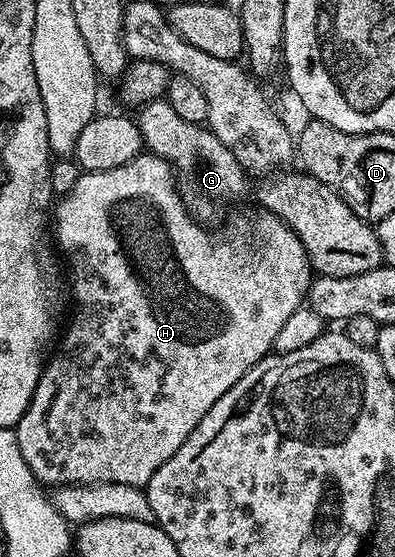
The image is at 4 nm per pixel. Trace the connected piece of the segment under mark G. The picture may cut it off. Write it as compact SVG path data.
M166 99L153 100L150 104L144 104L138 112L137 123L143 135L146 151L150 155L160 156L174 169L173 175L179 185L183 205L198 223L204 226L211 225L210 223L218 218L226 204L231 204L246 194L248 173L239 163L239 159L231 153L229 146L225 146L221 138L214 136L210 128L202 124L185 122L185 118L181 118L181 114L177 114L177 110L173 110L173 106L169 106Z

